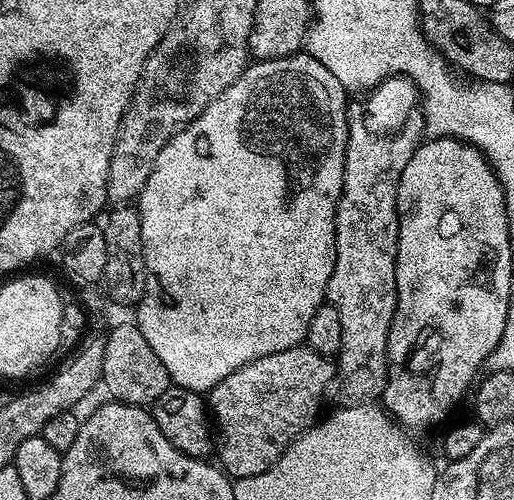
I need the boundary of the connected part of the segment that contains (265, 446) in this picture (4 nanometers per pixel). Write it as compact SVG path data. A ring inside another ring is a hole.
M306 346L265 354L265 358L257 358L241 366L241 370L229 374L229 378L221 378L221 382L217 382L217 386L209 393L209 412L213 417L218 439L219 436L223 439L218 463L228 477L235 480L249 478L274 466L298 436L315 427L321 416L319 407L323 404L323 391L332 380L332 361Z

